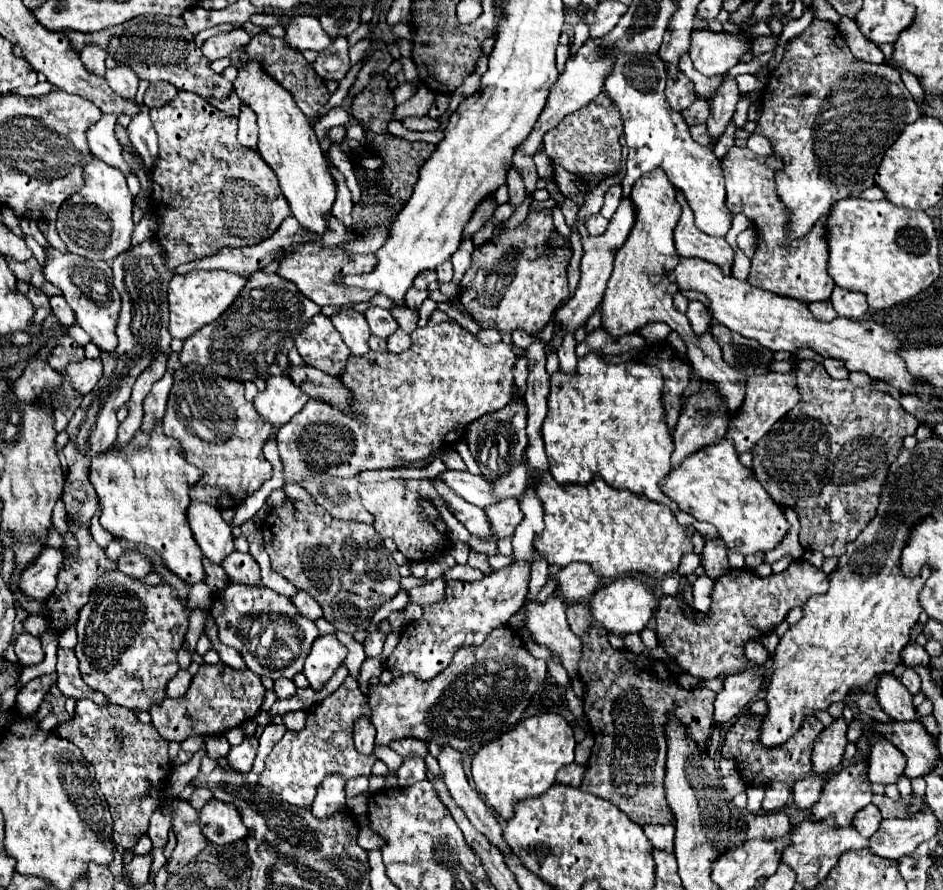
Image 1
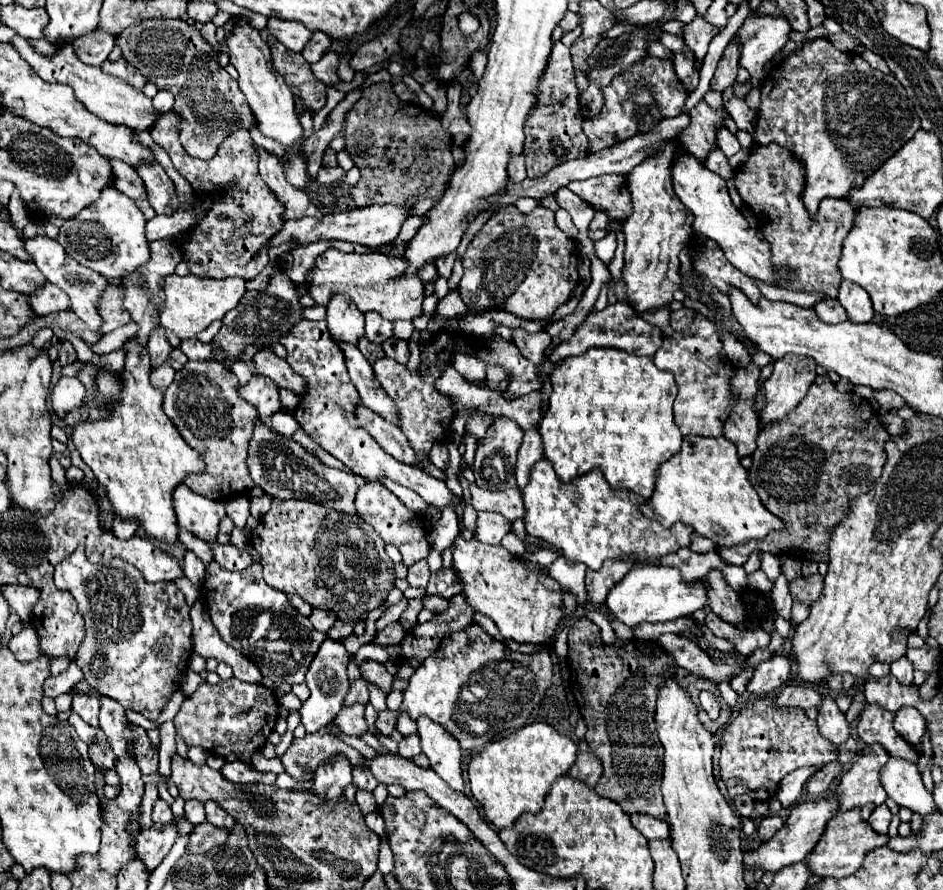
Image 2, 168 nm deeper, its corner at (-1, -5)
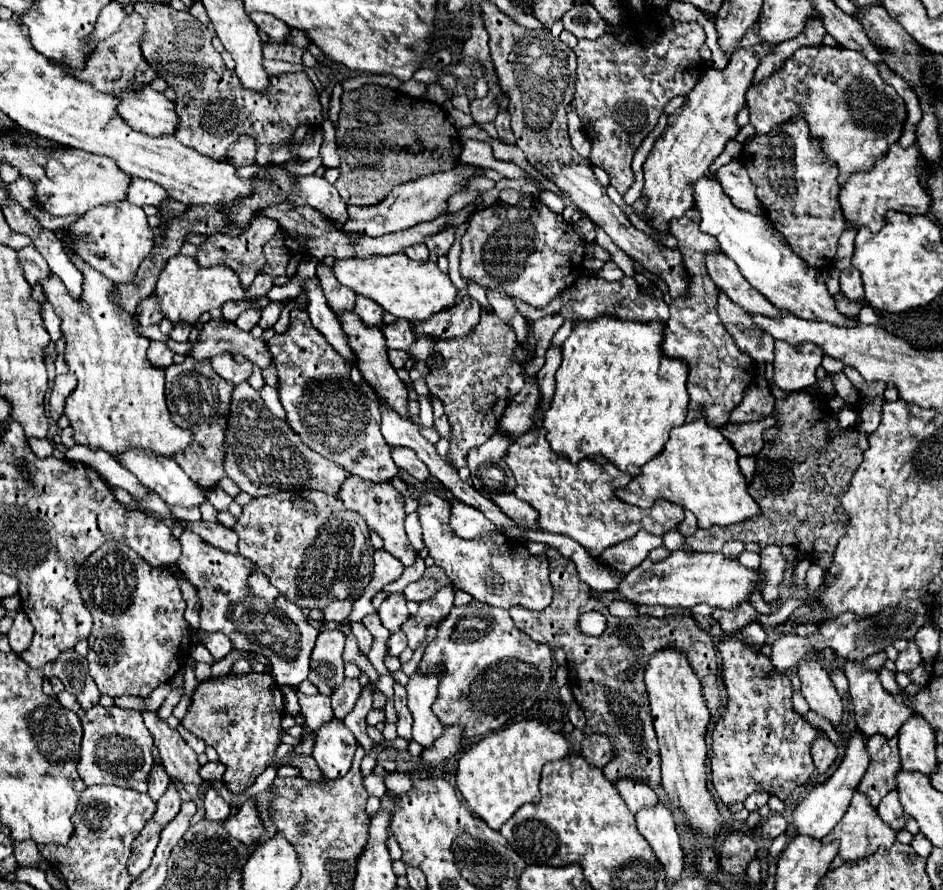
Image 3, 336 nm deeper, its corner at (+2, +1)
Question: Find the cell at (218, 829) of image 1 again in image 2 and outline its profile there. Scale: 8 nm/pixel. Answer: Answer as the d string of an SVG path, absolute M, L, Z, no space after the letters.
M213 800L205 802L205 812L207 812L207 822L213 824L213 826L221 826L221 828L233 828L235 820Z

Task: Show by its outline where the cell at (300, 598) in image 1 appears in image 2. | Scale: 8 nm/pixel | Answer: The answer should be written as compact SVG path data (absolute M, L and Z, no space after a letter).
M313 610L313 614L309 616L309 620L311 620L311 624L313 624L319 632L327 634L327 630L331 630L333 624L335 624L337 614L333 614L331 610Z

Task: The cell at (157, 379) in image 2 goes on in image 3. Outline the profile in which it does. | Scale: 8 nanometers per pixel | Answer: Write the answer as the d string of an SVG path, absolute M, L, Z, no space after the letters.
M150 342L150 348L148 348L148 360L150 364L154 364L156 368L166 368L172 364L172 356L174 352L168 350L168 346L164 342Z

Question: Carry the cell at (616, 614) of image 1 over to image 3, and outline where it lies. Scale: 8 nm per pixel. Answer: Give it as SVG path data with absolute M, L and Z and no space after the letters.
M670 552L666 560L652 562L646 558L640 566L628 572L618 586L622 600L638 606L682 606L708 604L718 608L736 608L746 602L754 590L760 590L762 572L744 568L738 560L726 558L722 552Z

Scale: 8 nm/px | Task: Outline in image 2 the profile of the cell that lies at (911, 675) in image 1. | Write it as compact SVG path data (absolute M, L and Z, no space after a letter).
M903 656L897 662L891 664L891 674L901 682L901 684L911 684L913 682L913 664Z

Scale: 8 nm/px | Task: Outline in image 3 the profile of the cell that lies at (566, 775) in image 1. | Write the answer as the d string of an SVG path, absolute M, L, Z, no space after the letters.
M600 734L586 736L580 746L580 756L586 758L590 762L590 766L596 766L596 768L606 766L612 758L610 740L606 740L606 736L600 736Z

